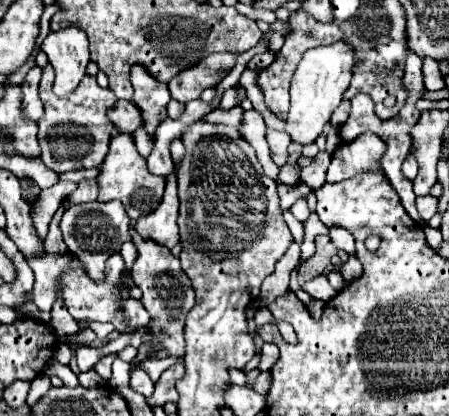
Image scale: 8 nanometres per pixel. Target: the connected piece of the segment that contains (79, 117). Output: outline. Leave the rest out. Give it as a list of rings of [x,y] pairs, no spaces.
[[[48,64],[40,82],[40,100],[44,104],[44,116],[38,120],[40,160],[56,174],[100,166],[108,154],[108,144],[114,134],[114,124],[106,116],[116,102],[114,92],[98,86],[96,76],[86,74],[76,92],[68,94],[66,100],[56,98],[52,94],[52,66]]]

